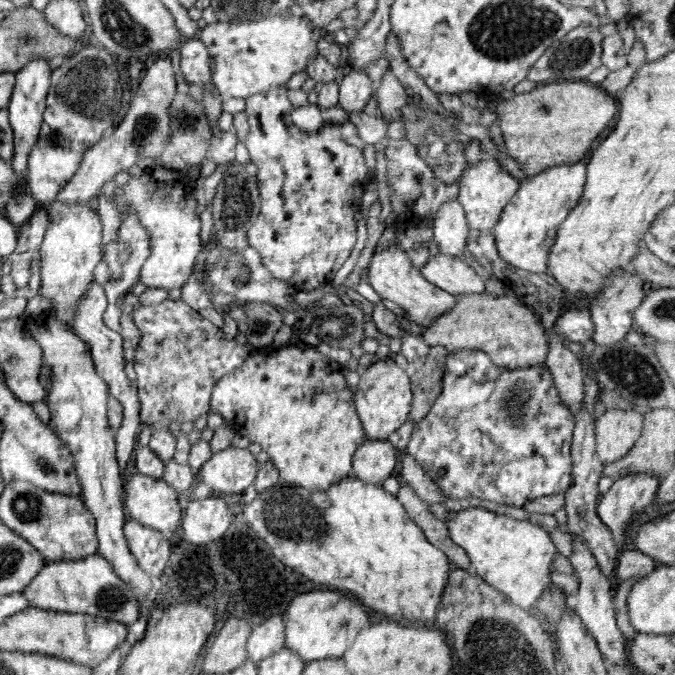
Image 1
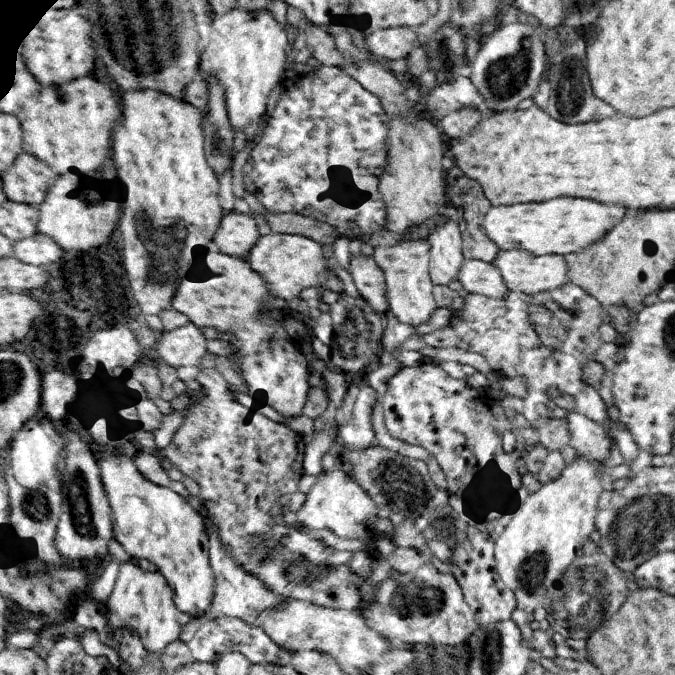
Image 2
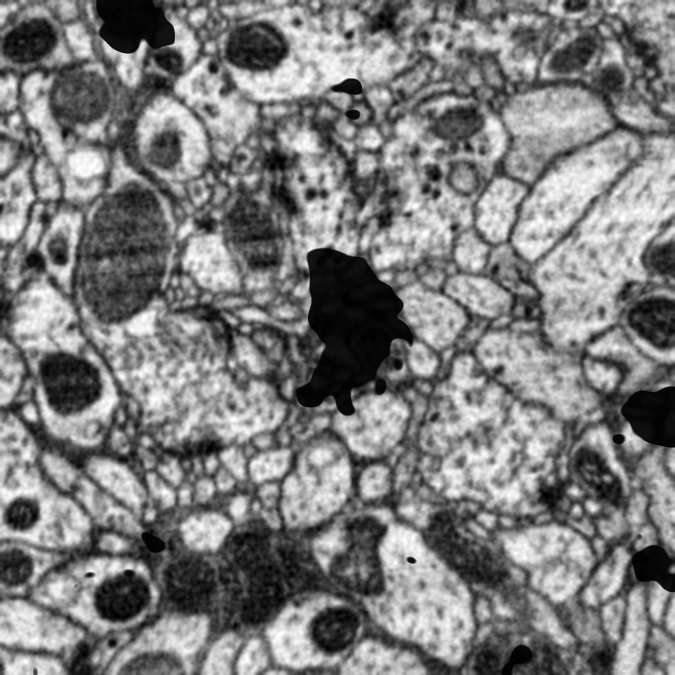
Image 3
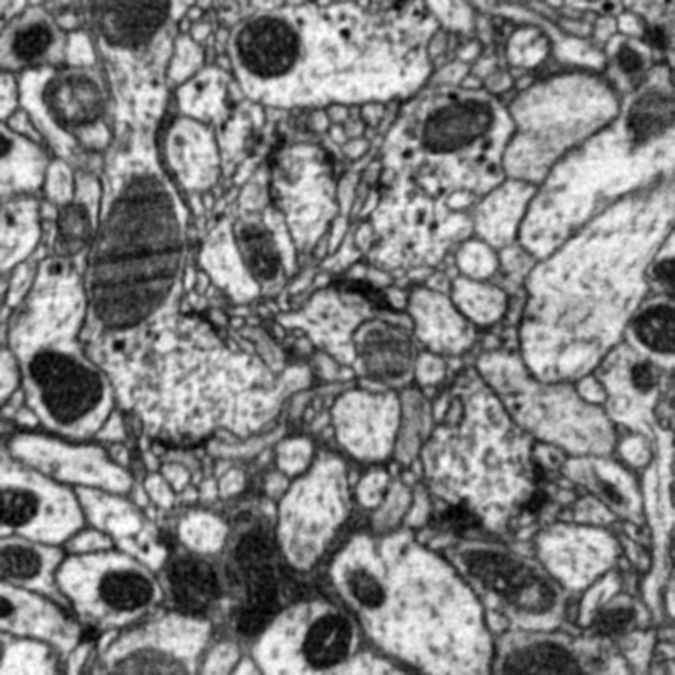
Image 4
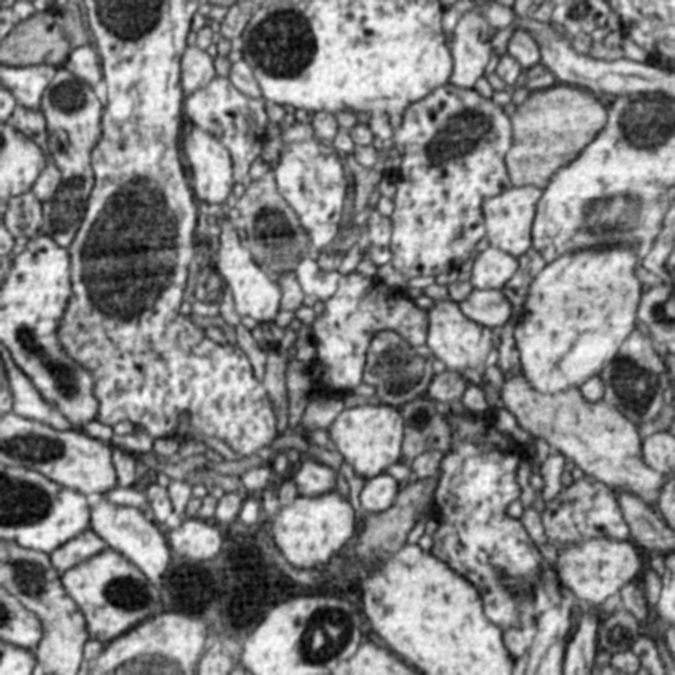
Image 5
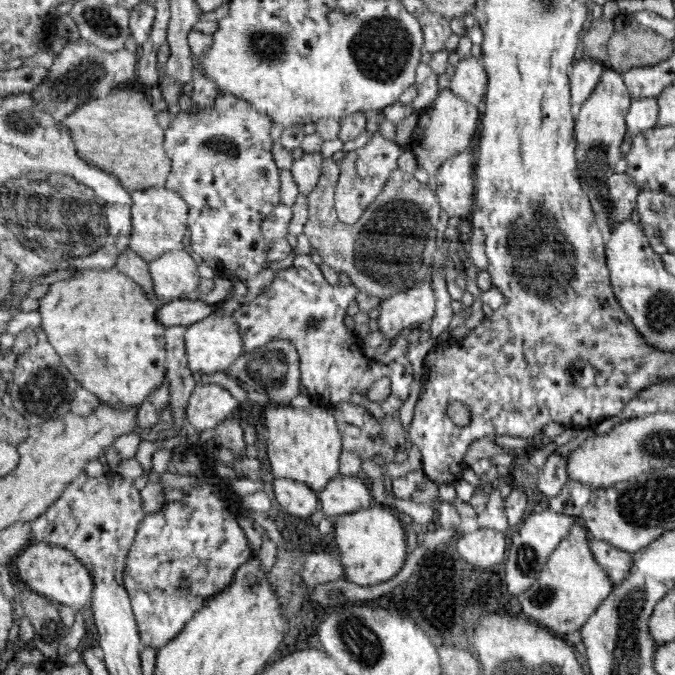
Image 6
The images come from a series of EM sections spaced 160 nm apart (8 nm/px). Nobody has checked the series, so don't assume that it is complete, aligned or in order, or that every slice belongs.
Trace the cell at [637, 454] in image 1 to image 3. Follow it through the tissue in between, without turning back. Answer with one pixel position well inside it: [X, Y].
[665, 509]

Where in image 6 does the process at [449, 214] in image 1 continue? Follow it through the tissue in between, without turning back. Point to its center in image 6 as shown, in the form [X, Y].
[174, 274]

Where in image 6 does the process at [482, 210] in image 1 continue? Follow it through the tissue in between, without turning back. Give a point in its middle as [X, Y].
[159, 217]

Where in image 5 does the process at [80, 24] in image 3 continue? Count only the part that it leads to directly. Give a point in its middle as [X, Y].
[83, 62]

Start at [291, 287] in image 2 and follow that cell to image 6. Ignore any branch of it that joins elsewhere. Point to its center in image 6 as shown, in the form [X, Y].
[304, 445]

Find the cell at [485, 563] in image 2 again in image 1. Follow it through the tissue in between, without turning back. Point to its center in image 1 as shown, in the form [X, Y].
[195, 60]

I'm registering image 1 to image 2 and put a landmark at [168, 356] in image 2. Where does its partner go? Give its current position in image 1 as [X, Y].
[229, 475]

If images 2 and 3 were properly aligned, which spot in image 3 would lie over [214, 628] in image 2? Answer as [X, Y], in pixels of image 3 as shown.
[26, 282]

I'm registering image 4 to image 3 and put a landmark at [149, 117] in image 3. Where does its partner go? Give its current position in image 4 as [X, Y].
[150, 118]

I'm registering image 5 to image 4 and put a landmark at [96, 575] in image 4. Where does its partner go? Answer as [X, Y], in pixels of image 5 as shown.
[96, 582]

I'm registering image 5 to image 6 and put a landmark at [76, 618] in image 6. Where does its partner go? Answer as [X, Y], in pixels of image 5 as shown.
[598, 618]

